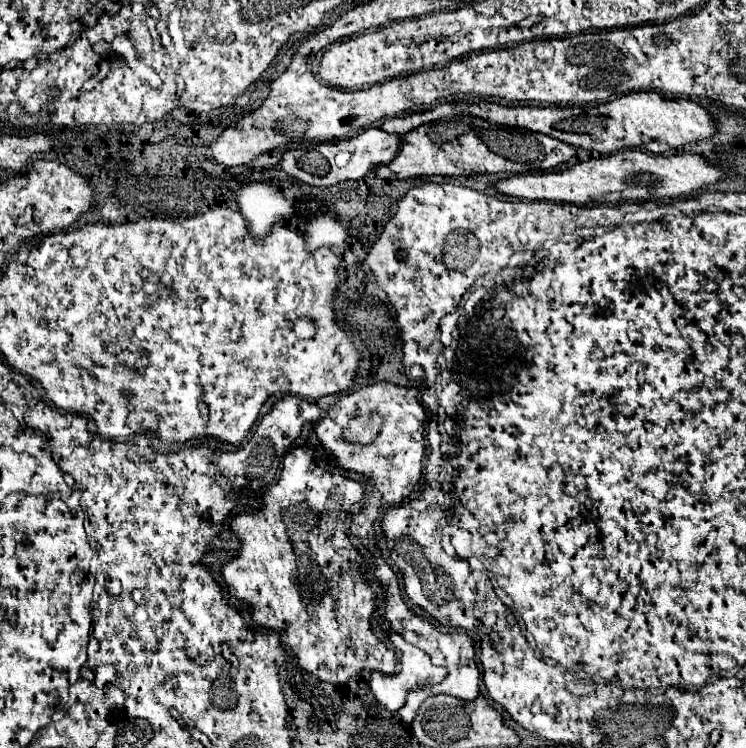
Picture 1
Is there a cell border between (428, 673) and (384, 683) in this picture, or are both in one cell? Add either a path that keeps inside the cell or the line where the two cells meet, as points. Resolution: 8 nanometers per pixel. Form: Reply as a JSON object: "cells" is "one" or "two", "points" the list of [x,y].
{"cells":"one","points":[[406,676]]}

